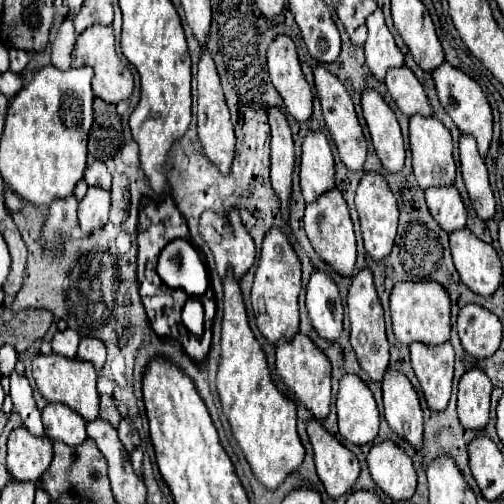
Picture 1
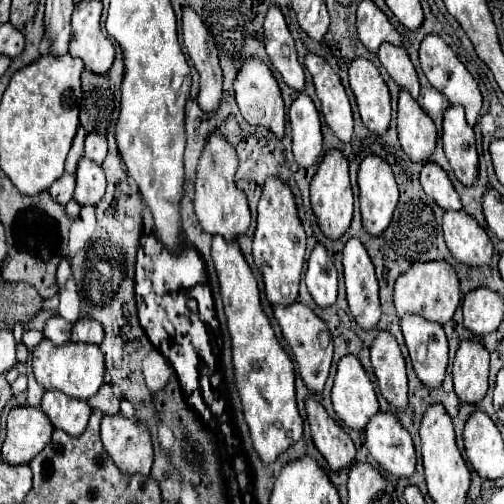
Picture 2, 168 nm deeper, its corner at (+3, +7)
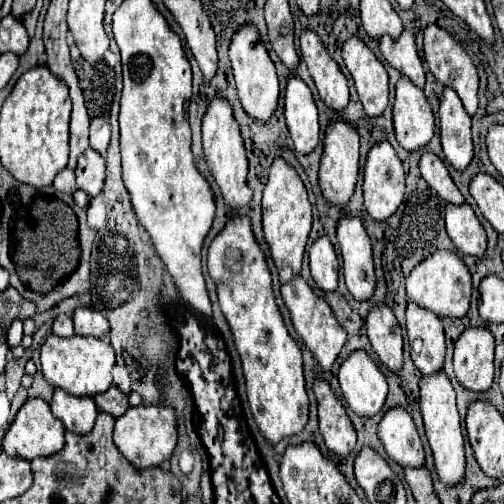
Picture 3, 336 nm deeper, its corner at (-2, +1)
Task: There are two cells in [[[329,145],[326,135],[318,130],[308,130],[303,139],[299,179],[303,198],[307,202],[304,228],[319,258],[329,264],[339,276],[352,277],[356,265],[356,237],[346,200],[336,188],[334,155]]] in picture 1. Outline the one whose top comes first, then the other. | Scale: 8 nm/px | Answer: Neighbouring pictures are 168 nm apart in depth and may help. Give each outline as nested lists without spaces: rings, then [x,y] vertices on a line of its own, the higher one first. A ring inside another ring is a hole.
[[[308,130],[302,143],[299,179],[303,198],[308,204],[336,187],[334,155],[325,134]]]
[[[335,187],[323,194],[317,202],[306,206],[303,222],[307,238],[319,258],[329,264],[339,276],[352,277],[356,265],[356,237],[345,201],[342,192]]]

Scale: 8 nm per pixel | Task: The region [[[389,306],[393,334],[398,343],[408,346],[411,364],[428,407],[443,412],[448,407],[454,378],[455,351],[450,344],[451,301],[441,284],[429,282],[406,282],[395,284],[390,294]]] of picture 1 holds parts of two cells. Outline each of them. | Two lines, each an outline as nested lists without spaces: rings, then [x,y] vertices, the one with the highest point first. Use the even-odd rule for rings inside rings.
[[[406,282],[395,284],[390,294],[389,306],[393,334],[403,346],[420,343],[435,347],[449,341],[451,332],[451,301],[441,284],[429,282]]]
[[[449,341],[435,347],[410,344],[411,364],[428,407],[443,412],[448,407],[454,378],[455,351]]]

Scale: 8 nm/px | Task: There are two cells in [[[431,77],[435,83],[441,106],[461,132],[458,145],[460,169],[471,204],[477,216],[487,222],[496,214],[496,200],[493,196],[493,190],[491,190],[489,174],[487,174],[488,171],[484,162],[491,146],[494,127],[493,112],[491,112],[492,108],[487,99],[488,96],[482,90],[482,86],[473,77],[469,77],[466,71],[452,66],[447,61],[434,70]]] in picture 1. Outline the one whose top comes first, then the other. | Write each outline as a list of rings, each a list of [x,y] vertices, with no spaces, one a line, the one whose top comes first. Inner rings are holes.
[[[445,61],[442,66],[439,66],[431,73],[432,80],[436,86],[436,92],[441,106],[445,113],[450,116],[452,122],[460,130],[461,135],[473,136],[478,144],[480,156],[485,161],[491,140],[493,138],[493,112],[488,101],[488,96],[482,90],[482,86],[469,77],[468,73],[463,69],[458,69]]]
[[[461,135],[458,147],[460,169],[471,204],[477,216],[487,222],[496,214],[496,200],[489,183],[486,164],[479,154],[478,144],[473,136]]]

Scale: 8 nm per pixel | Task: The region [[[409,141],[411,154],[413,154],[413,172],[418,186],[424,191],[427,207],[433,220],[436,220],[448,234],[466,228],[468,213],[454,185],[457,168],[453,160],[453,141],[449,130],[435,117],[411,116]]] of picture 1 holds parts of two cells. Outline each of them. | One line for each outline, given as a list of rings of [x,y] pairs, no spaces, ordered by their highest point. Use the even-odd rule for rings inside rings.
[[[411,116],[409,121],[409,141],[413,172],[421,190],[427,188],[453,186],[455,184],[456,163],[453,157],[453,141],[443,122],[435,117]]]
[[[455,185],[427,188],[424,197],[433,220],[436,220],[445,232],[452,234],[466,228],[467,209]]]

